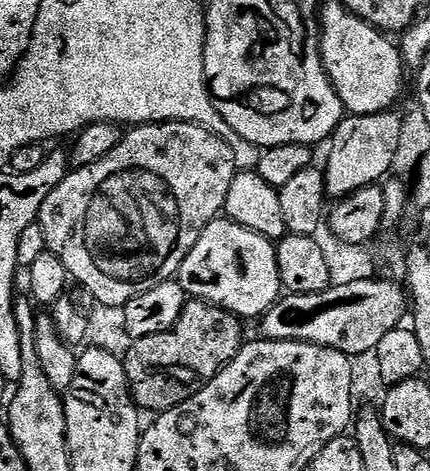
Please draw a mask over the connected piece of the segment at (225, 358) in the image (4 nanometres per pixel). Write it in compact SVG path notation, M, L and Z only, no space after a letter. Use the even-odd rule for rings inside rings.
M191 299L173 329L134 340L122 360L136 407L144 412L162 413L189 401L226 363L237 357L245 342L242 326L239 316L224 307Z

